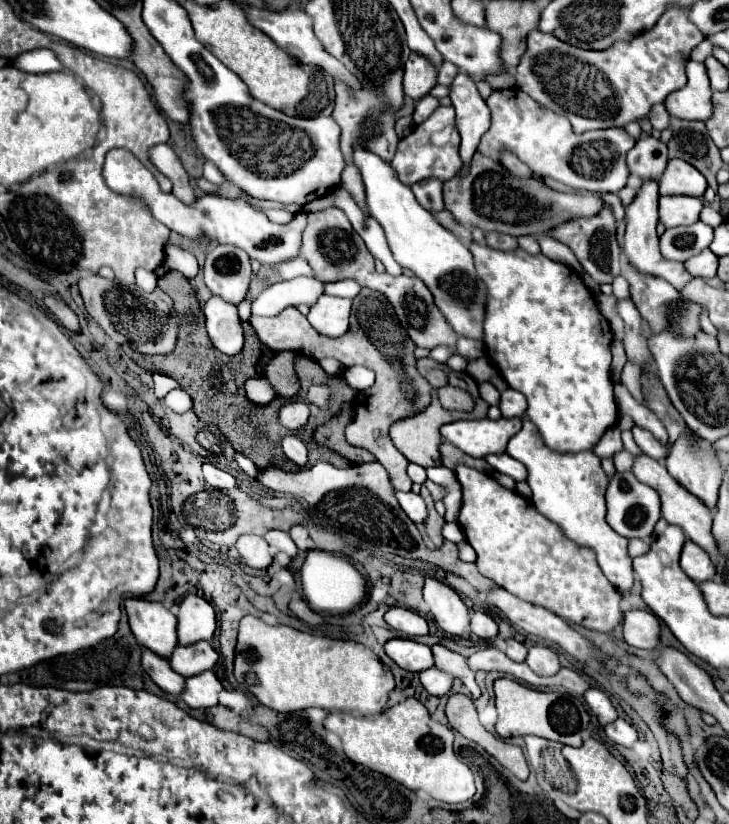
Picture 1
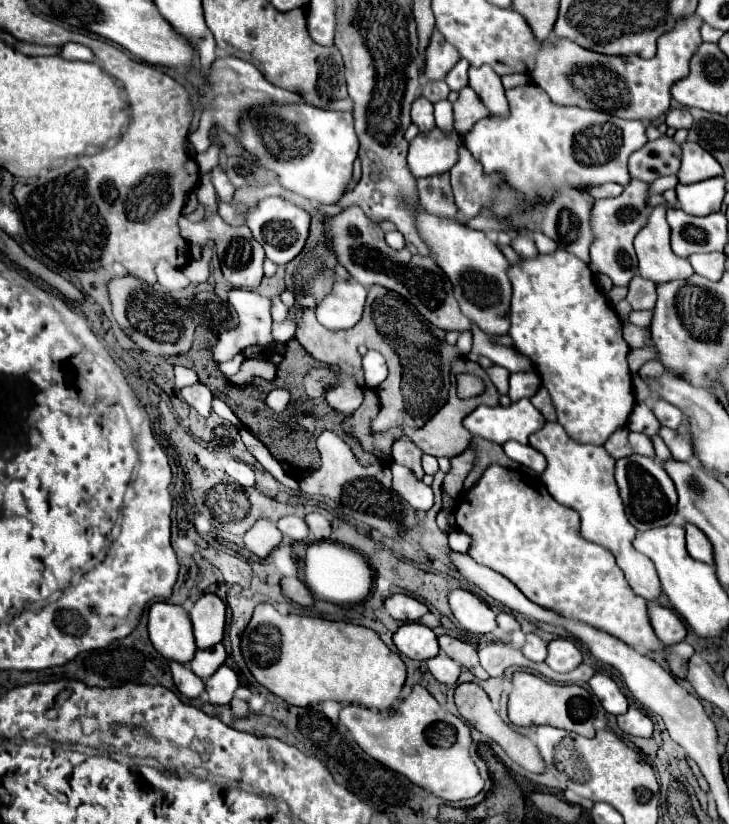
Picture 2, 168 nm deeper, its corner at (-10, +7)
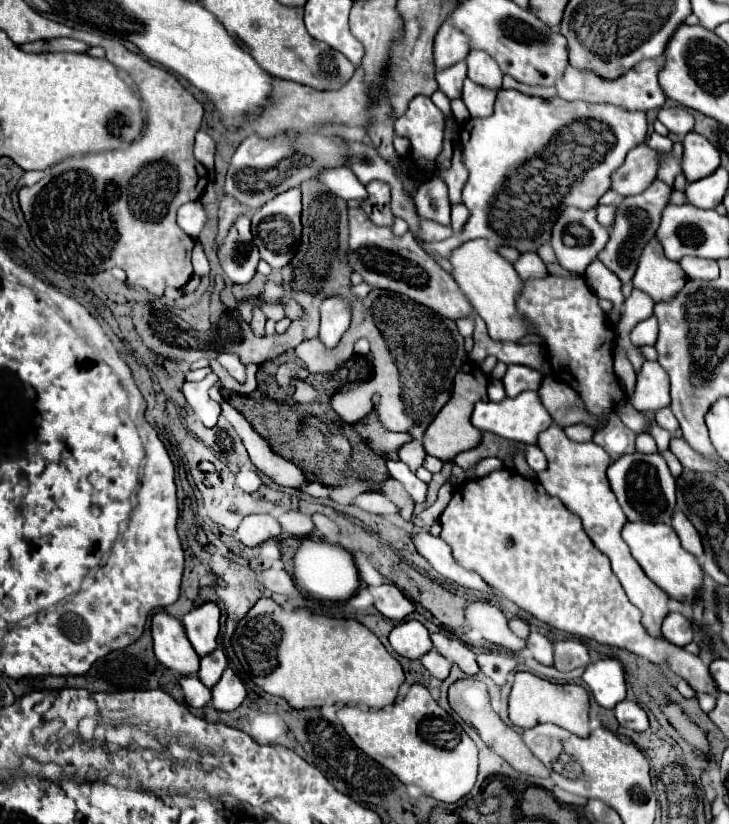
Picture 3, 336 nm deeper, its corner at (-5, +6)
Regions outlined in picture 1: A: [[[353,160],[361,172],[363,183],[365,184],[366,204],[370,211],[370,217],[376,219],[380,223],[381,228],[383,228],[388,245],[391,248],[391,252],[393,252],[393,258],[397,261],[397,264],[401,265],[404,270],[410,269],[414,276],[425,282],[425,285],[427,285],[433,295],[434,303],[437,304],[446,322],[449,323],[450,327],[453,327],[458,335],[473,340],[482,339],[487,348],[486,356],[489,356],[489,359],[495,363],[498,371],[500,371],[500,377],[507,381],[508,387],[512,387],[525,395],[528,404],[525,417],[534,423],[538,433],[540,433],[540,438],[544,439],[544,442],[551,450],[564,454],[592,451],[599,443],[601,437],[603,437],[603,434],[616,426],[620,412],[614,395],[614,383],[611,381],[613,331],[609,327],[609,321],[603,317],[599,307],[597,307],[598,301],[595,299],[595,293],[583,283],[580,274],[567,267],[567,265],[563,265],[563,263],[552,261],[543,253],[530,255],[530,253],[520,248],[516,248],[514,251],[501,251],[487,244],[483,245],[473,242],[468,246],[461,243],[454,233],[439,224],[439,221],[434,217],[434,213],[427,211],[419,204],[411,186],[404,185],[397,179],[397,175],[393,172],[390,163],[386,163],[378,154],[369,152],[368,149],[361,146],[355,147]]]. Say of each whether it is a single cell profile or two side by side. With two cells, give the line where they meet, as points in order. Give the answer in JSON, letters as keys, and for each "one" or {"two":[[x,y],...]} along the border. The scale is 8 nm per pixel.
{"A":{"two":[[469,246],[475,270],[486,286],[482,338]]}}

